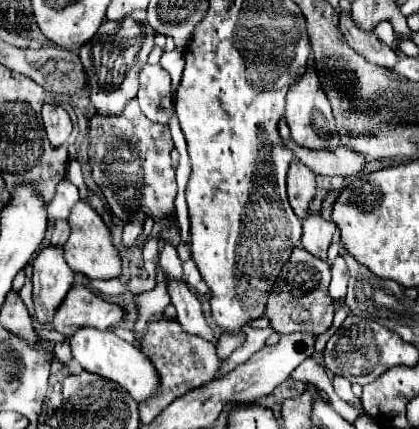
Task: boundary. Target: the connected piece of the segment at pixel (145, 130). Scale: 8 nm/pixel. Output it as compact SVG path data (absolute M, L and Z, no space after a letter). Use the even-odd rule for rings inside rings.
M136 98L130 100L122 116L94 114L90 118L88 156L92 178L100 184L102 194L118 218L132 222L134 218L144 220L144 216L152 216L154 220L172 216L176 198L176 170L170 160L172 148L174 142L168 126L142 116ZM110 142L114 142L114 148L110 148ZM140 204L144 204L144 212Z

